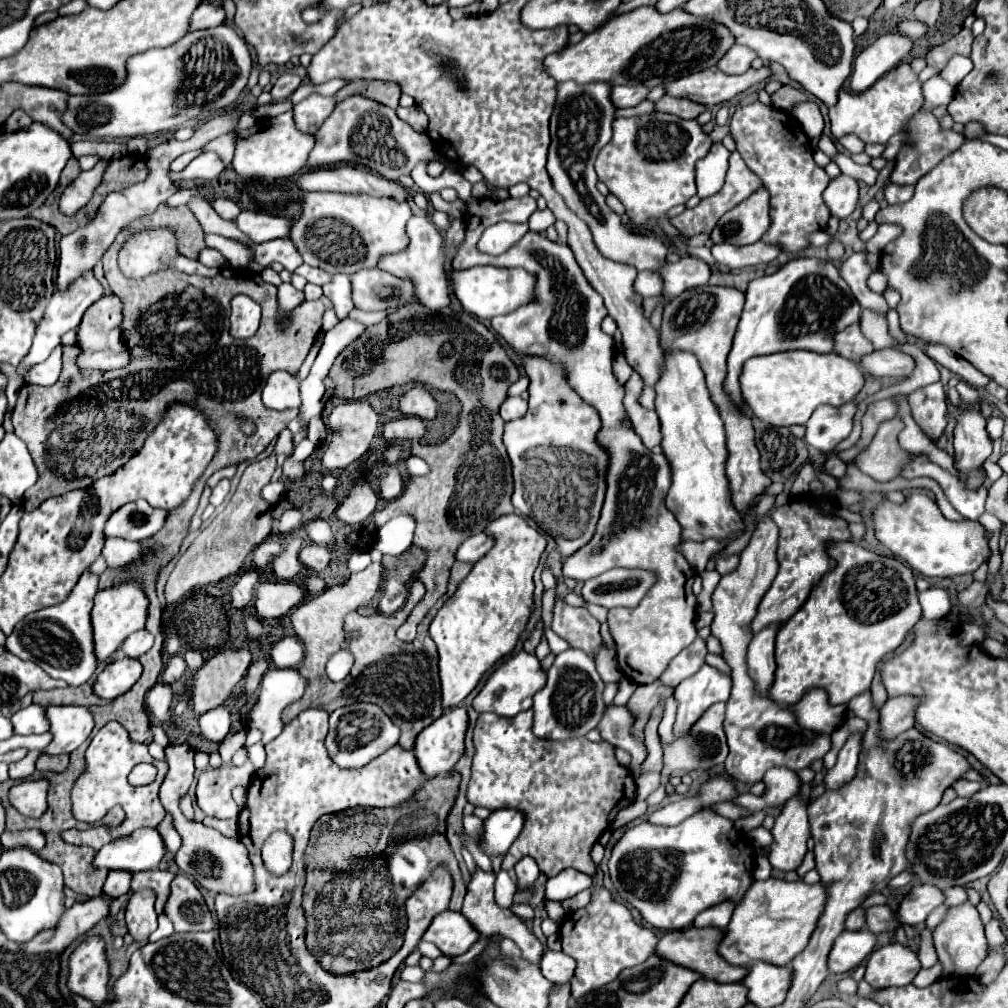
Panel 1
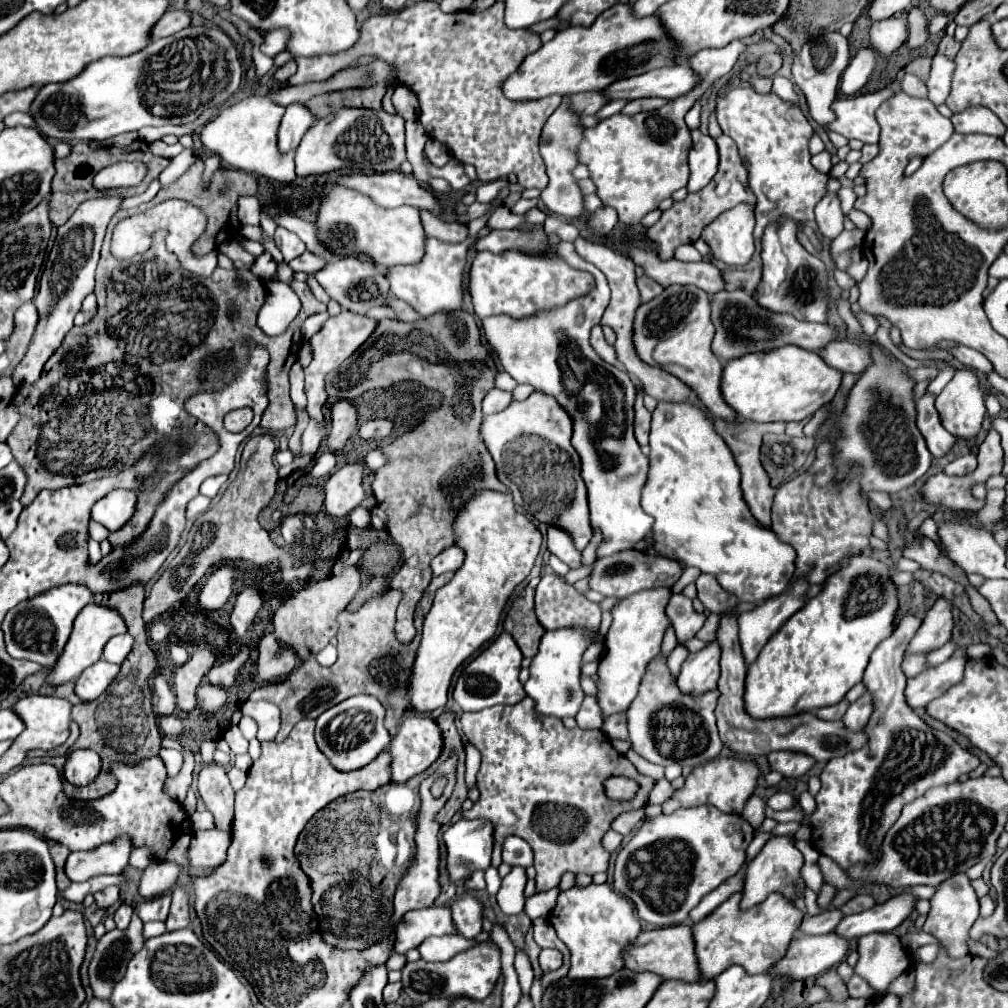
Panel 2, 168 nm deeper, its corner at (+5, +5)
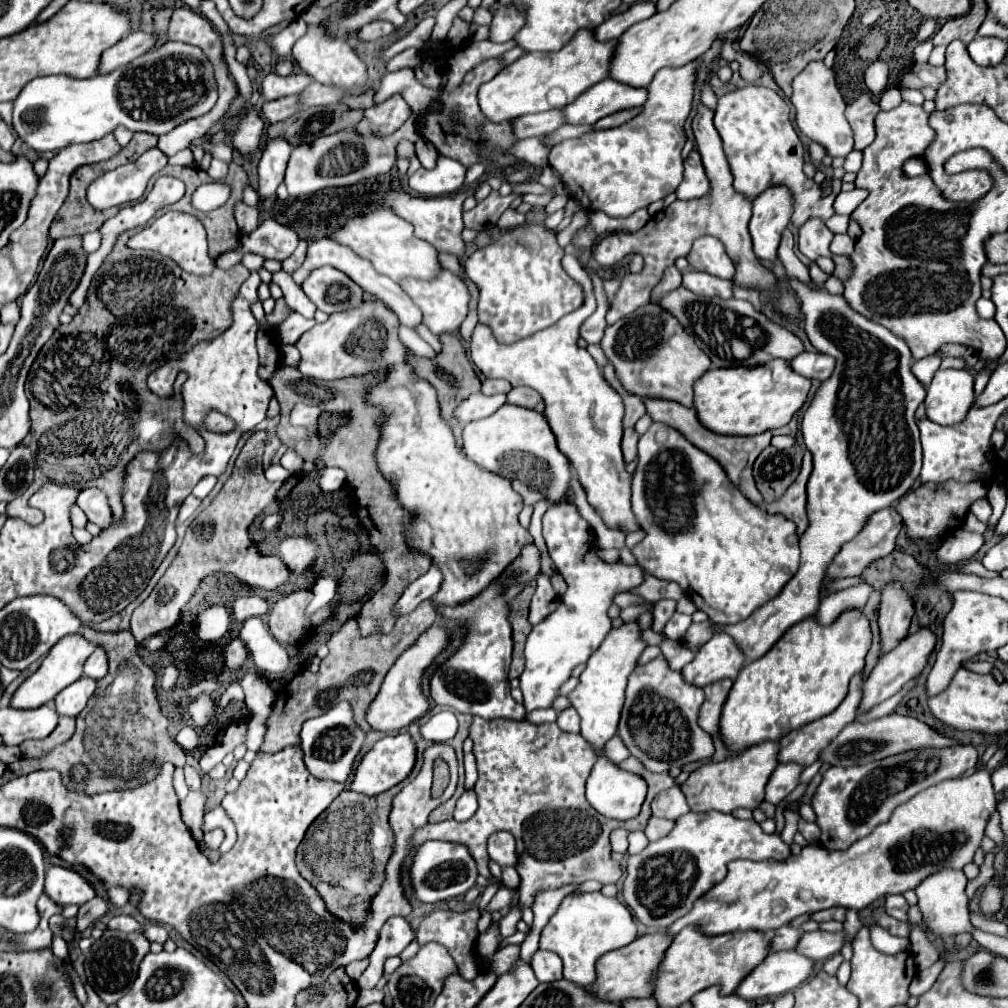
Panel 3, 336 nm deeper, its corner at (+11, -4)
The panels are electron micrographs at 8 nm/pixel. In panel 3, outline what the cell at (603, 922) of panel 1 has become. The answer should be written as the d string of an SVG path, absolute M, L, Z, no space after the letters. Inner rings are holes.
M601 892L565 896L557 912L541 932L541 950L555 952L563 960L563 978L579 986L591 986L597 980L595 964L609 950L623 948L637 938L637 924L631 912L617 900Z

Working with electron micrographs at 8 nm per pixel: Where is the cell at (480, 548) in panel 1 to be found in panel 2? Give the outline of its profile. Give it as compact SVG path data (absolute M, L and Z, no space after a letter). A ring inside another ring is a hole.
M455 545L447 547L445 551L441 551L433 561L431 561L431 569L433 569L433 577L449 573L449 571L457 571L463 563L463 551Z

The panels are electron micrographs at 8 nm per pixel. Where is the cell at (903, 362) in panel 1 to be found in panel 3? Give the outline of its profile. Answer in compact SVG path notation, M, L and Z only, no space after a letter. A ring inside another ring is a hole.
M801 352L797 358L791 360L791 368L801 376L825 382L833 374L835 358L821 352Z

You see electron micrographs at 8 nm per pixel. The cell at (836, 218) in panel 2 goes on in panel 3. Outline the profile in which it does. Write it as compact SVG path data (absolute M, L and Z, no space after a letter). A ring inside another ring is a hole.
M809 218L799 228L799 250L809 260L815 260L819 256L831 256L829 252L831 240L833 240L833 232L825 226L821 218Z

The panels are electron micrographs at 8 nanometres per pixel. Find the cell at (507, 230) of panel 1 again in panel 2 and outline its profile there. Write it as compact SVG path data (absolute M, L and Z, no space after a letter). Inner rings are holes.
M433 237L425 241L425 257L415 265L397 265L389 271L391 293L403 301L407 301L413 309L417 309L423 317L441 313L441 311L459 311L463 307L463 273L467 263L467 249L477 241L477 237L463 243L443 243Z

